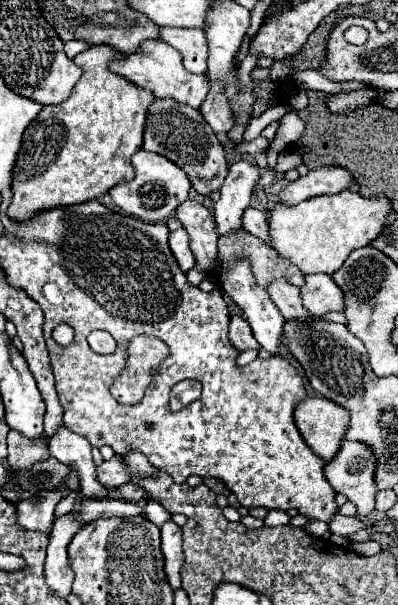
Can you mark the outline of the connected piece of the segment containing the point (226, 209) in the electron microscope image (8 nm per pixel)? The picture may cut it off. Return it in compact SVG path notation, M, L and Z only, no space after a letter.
M239 159L229 167L229 175L223 187L219 189L221 199L215 203L213 211L219 235L227 235L233 229L241 229L241 215L253 199L253 189L257 181L259 167L247 159Z

